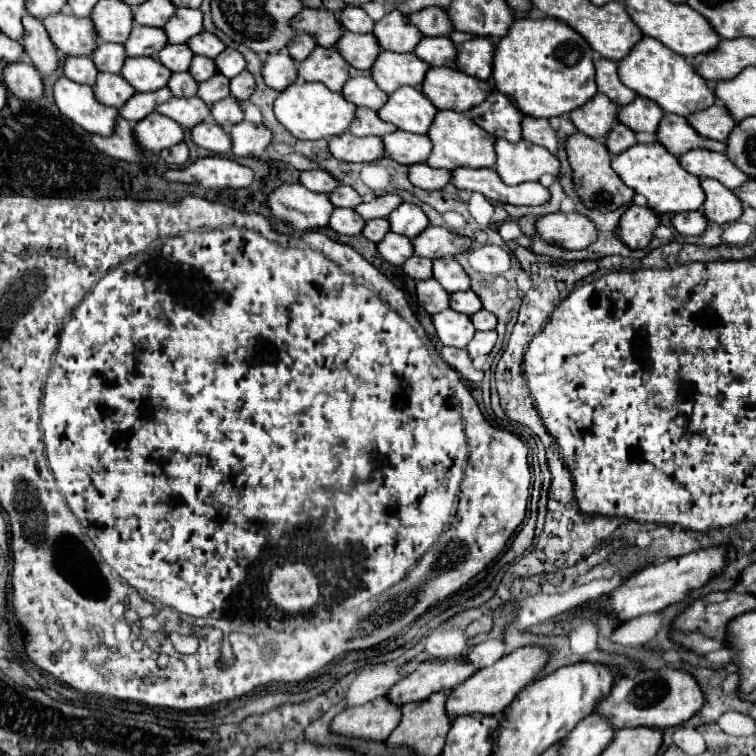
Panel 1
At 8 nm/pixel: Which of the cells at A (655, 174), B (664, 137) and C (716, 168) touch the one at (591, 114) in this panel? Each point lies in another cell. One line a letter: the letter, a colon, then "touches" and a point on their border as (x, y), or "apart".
A: apart
B: apart
C: apart

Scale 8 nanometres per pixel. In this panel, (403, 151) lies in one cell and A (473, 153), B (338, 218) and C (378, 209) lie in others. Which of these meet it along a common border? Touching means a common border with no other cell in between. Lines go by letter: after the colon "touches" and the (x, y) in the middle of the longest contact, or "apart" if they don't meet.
A: touches (432, 146)
B: apart
C: apart

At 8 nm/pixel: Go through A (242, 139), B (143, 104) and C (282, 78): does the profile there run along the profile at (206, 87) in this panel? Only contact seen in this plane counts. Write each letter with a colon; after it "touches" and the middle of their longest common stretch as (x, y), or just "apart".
A: apart
B: apart
C: apart

